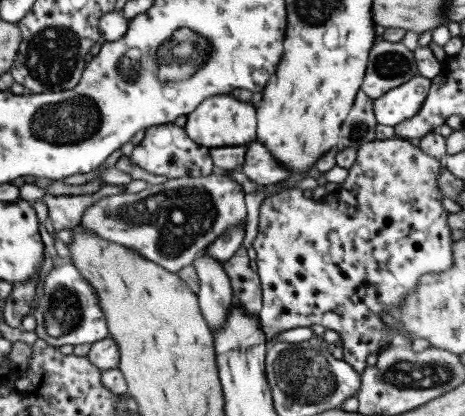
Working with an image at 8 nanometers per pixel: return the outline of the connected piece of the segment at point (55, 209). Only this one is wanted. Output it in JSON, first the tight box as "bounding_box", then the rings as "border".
{"bounding_box":[42,185,126,230],"border":[[[102,185],[98,191],[87,195],[61,195],[53,196],[46,193],[42,202],[49,210],[49,217],[55,230],[73,229],[84,216],[84,210],[96,204],[100,198],[126,192],[126,185]]]}

